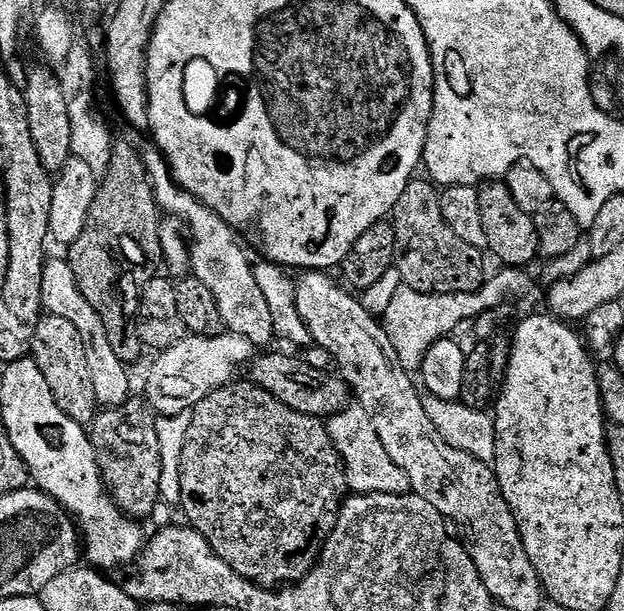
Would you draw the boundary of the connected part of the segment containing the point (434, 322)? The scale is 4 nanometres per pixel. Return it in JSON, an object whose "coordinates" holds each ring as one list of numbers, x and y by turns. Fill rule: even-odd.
{"coordinates":[[502,266,500,270,498,275,490,274,485,284,475,293,428,295,401,286,399,293,395,293,391,305,387,305,383,322,387,337,391,337,391,345,395,345,395,353,399,353,399,361,403,361,403,369,411,373,420,372,423,357,427,357,427,349,431,349,431,345,435,345,440,339,450,338,460,323,468,324,483,313,504,308,504,303,509,303,512,299,521,299,532,289,533,279,528,275,528,270,506,266]]}

